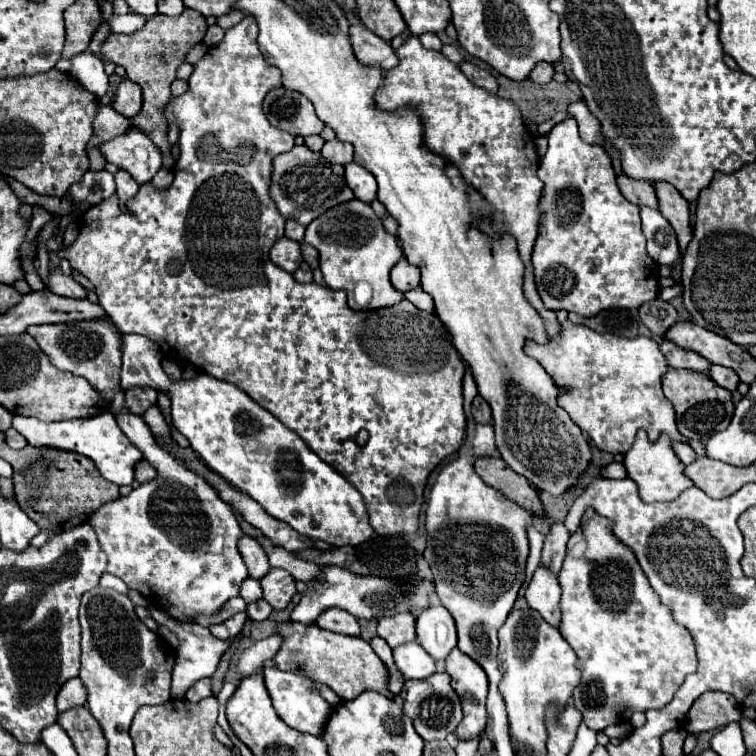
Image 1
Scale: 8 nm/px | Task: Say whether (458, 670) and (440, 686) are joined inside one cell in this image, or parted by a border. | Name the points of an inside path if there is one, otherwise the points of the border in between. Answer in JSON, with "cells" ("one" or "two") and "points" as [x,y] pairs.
{"cells":"two","points":[[443,670],[450,675],[452,689],[459,695],[463,709],[463,719],[460,721],[455,733]]}

